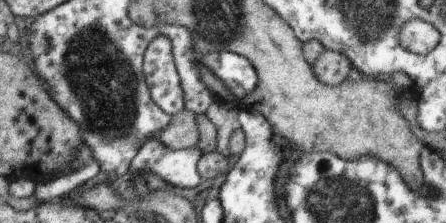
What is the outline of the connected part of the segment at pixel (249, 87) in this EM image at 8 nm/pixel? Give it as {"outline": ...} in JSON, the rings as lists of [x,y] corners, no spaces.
{"outline":[[[225,51],[208,52],[202,58],[202,64],[236,100],[244,98],[256,88],[253,67],[242,56]]]}

